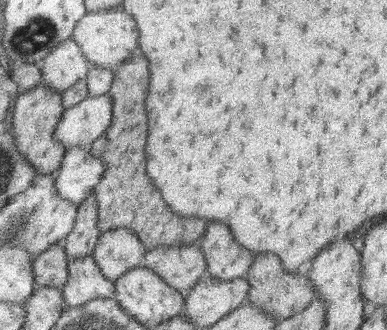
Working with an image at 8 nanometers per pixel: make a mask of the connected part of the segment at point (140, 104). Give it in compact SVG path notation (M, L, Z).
M138 52L115 70L114 83L109 94L114 100L112 125L91 146L91 153L102 158L107 167L95 190L99 203L99 228L101 232L127 227L133 229L147 250L159 246L181 246L200 243L210 223L199 217L184 217L173 212L170 204L148 175L147 136L149 115L147 99L149 92L149 59Z

